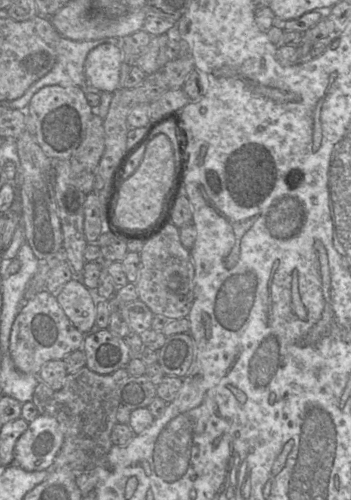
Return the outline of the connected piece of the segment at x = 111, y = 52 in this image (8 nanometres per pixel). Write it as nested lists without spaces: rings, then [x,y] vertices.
[[[104,43],[93,48],[84,63],[87,85],[99,92],[114,93],[119,89],[122,50]]]

